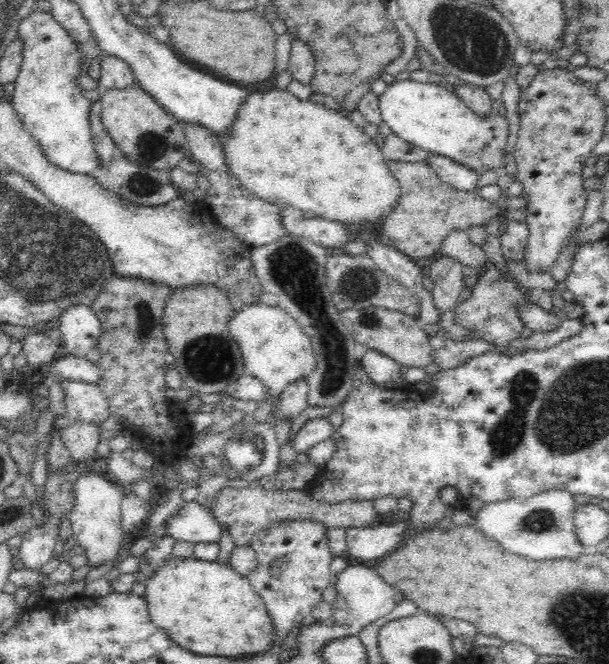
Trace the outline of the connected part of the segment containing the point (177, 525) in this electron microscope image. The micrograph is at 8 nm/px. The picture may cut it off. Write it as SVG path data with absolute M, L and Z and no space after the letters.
M196 500L182 502L176 511L166 518L166 535L176 540L196 543L218 542L222 525L214 519L212 512Z

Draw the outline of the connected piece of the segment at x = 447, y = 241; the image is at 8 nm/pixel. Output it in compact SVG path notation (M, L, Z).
M452 230L444 238L440 252L459 260L464 266L470 266L474 271L488 262L484 249L470 241L467 231Z

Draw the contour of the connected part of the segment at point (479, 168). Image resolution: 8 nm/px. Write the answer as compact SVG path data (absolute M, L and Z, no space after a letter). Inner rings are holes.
M412 79L394 81L387 86L387 90L379 96L378 107L382 121L391 128L392 133L398 135L403 141L414 146L429 150L431 153L450 158L454 162L464 164L468 169L474 170L478 176L487 170L492 170L499 175L505 171L508 156L508 119L502 113L490 111L485 117L476 115L470 107L456 93L436 83L422 83Z

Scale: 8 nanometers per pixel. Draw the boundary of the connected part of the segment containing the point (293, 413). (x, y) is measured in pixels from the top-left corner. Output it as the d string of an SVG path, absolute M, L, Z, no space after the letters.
M300 378L297 382L288 384L279 394L279 400L273 408L273 416L276 420L293 420L306 409L308 390L306 378Z

